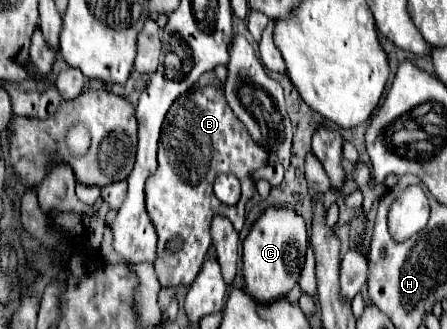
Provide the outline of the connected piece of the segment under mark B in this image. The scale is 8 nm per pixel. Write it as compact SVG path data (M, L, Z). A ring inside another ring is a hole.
M211 85L199 87L189 91L187 97L175 101L163 125L159 169L145 185L147 211L151 211L151 221L155 221L159 233L155 271L163 287L193 283L211 245L209 231L215 215L229 217L237 231L243 227L245 203L253 193L253 183L243 177L249 177L255 169L263 167L267 157L267 151L251 141L251 135L235 117L219 89ZM225 173L233 173L243 183L245 195L237 205L225 205L213 193L215 179Z

